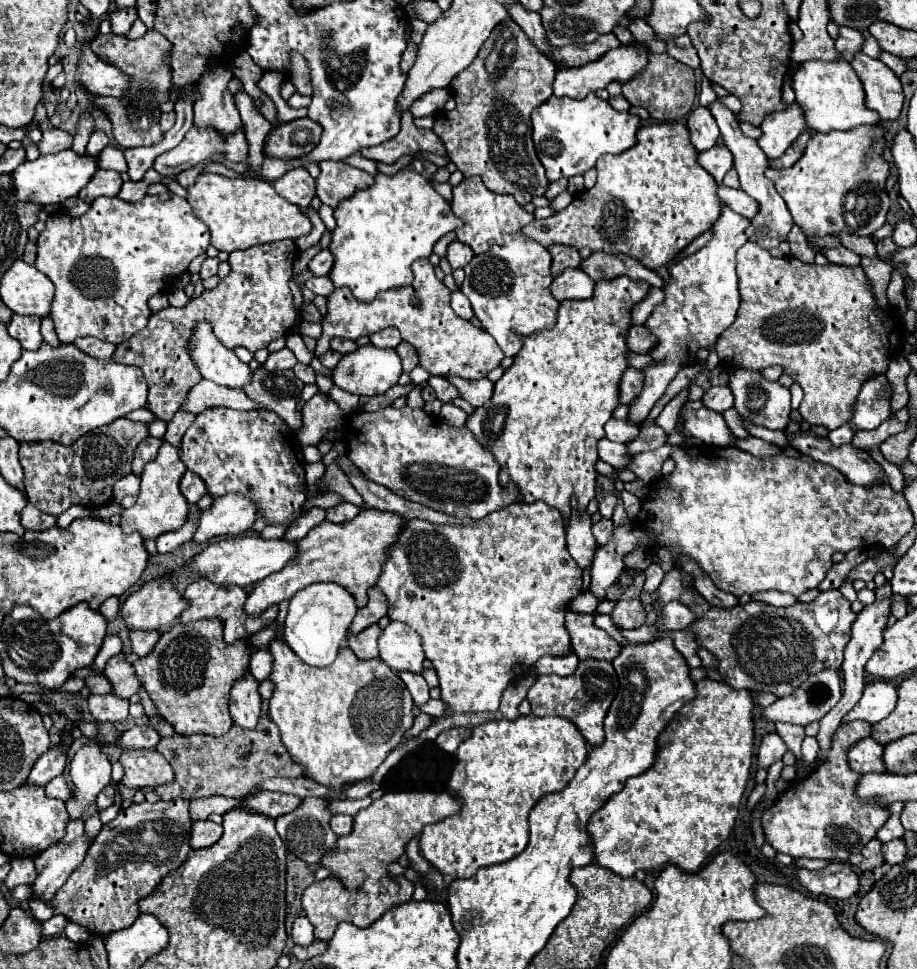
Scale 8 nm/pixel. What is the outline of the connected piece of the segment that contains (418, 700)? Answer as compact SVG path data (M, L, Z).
M399 672L399 678L405 682L407 690L411 692L411 698L415 702L415 706L421 706L429 700L429 686L425 682L425 678L421 674L413 674L413 672Z

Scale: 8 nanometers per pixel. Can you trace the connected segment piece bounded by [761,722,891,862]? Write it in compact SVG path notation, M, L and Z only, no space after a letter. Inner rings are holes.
M849 722L849 724L839 726L837 734L833 734L831 750L825 762L817 770L813 770L805 782L793 782L791 788L777 798L775 806L763 812L761 824L765 830L765 838L777 852L789 854L793 858L821 858L821 860L831 860L831 862L847 862L851 854L855 854L857 850L863 850L863 846L875 838L877 830L891 816L889 806L865 806L865 802L857 802L855 788L861 774L849 770L849 762L845 754L845 750L849 750L853 742L859 742L861 738L869 738L871 728L873 724L869 722Z

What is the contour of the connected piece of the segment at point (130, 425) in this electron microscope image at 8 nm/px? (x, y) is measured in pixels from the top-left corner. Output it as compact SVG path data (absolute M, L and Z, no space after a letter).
M119 418L117 422L111 422L107 426L101 426L89 434L83 434L77 442L71 446L61 446L61 442L23 442L19 446L19 462L25 472L25 488L27 488L27 500L43 510L45 514L59 516L73 504L81 504L87 508L99 508L113 500L113 484L131 472L131 460L133 452L139 442L143 442L149 436L147 426L143 422L131 422L127 418Z

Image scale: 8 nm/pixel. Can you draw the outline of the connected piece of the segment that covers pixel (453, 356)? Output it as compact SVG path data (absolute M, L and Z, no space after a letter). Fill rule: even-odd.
M417 260L413 262L413 282L409 286L401 286L401 290L388 290L382 292L373 300L373 302L357 302L351 294L351 290L335 290L329 298L327 298L327 316L323 318L323 334L317 340L317 350L315 356L325 354L325 350L329 348L331 338L339 336L339 338L349 338L349 340L359 340L361 336L369 336L377 330L381 330L383 326L395 326L401 332L401 338L405 342L409 342L417 354L419 354L419 366L423 366L429 374L433 376L461 376L467 380L477 380L487 376L493 368L497 368L501 364L501 360L505 358L503 350L497 346L497 342L481 328L475 328L471 322L459 318L457 314L453 314L453 308L449 306L449 288L435 276L435 268L431 266L429 260Z

